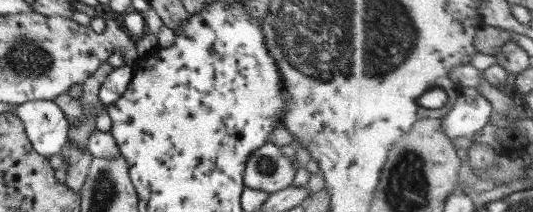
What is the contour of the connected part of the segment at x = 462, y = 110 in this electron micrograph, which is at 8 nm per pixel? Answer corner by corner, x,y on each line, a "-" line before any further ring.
463,87
454,109
443,118
443,130
450,139
472,139
490,121
492,102
476,88

